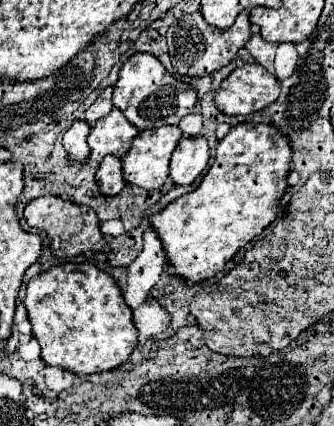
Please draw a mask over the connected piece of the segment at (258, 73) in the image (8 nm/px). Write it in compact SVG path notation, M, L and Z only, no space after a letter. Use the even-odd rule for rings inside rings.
M258 63L234 69L216 91L216 107L224 115L250 115L280 95L278 79Z

